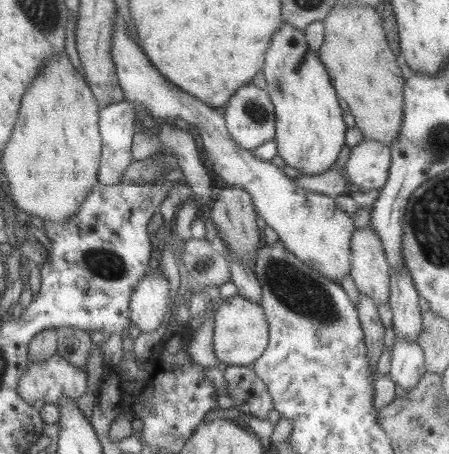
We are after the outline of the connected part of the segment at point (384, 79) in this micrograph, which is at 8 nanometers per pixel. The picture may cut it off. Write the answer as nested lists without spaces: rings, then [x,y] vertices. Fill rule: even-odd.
[[[361,3],[335,4],[325,15],[322,25],[324,26],[324,38],[316,57],[327,69],[329,81],[335,89],[335,94],[343,102],[346,102],[354,118],[354,126],[361,132],[363,139],[381,142],[391,148],[393,139],[399,135],[399,129],[401,129],[401,119],[403,119],[404,113],[403,83],[406,80],[401,75],[395,54],[387,43],[383,27],[381,27],[381,17],[371,5],[361,5]]]

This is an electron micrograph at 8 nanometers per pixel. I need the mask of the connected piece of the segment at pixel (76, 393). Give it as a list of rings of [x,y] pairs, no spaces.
[[[57,354],[49,355],[49,358],[41,362],[28,361],[27,367],[21,372],[17,384],[17,395],[23,401],[32,404],[35,400],[41,400],[44,404],[56,404],[61,398],[69,398],[76,402],[79,396],[87,392],[87,376],[83,367],[73,367]]]

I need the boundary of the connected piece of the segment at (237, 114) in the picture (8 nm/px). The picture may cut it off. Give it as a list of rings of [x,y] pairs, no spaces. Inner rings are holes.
[[[251,82],[230,96],[223,116],[229,136],[243,149],[253,150],[274,138],[273,103],[265,89]]]

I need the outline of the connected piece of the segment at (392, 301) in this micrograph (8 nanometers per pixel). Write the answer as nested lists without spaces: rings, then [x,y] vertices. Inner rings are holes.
[[[403,263],[390,274],[389,291],[388,303],[393,314],[391,328],[395,337],[417,342],[422,327],[420,295]]]

